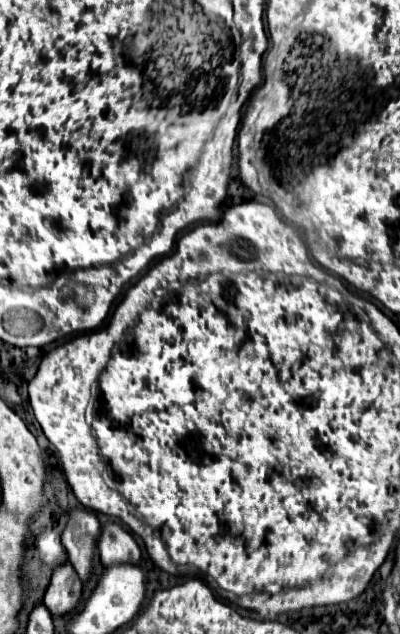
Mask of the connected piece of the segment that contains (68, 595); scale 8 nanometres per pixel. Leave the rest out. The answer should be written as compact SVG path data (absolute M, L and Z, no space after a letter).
M67 562L53 572L51 584L43 598L43 604L47 606L47 610L53 616L65 616L77 608L79 598L81 598L81 588L83 588L83 584L81 584L79 576L75 574L73 566Z

